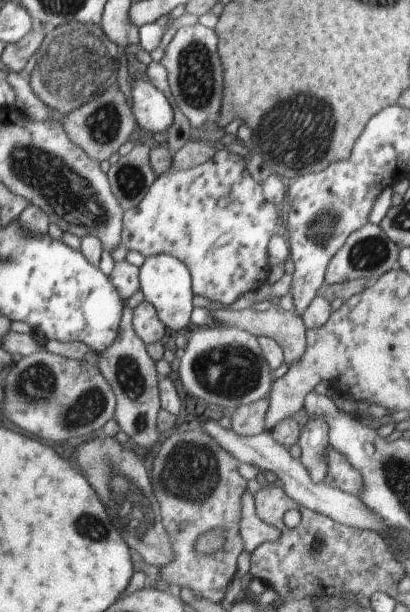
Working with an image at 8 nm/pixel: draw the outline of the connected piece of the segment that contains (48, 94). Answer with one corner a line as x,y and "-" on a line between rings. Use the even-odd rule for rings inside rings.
70,20
56,28
49,28
37,52
37,59
40,62
37,62
36,69
28,78
30,87
57,116
67,116
70,112
87,104
94,95
100,97
102,93
116,84
115,78
119,69
118,50
104,33
100,24

